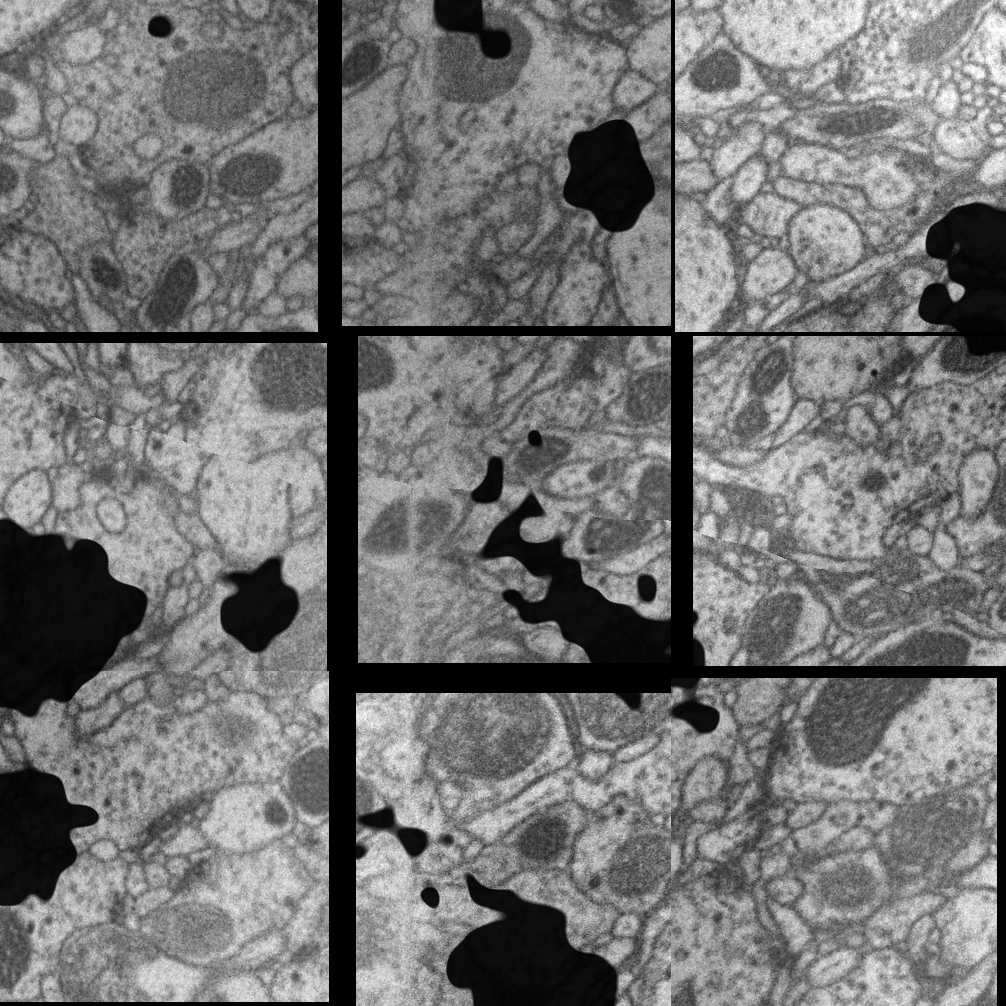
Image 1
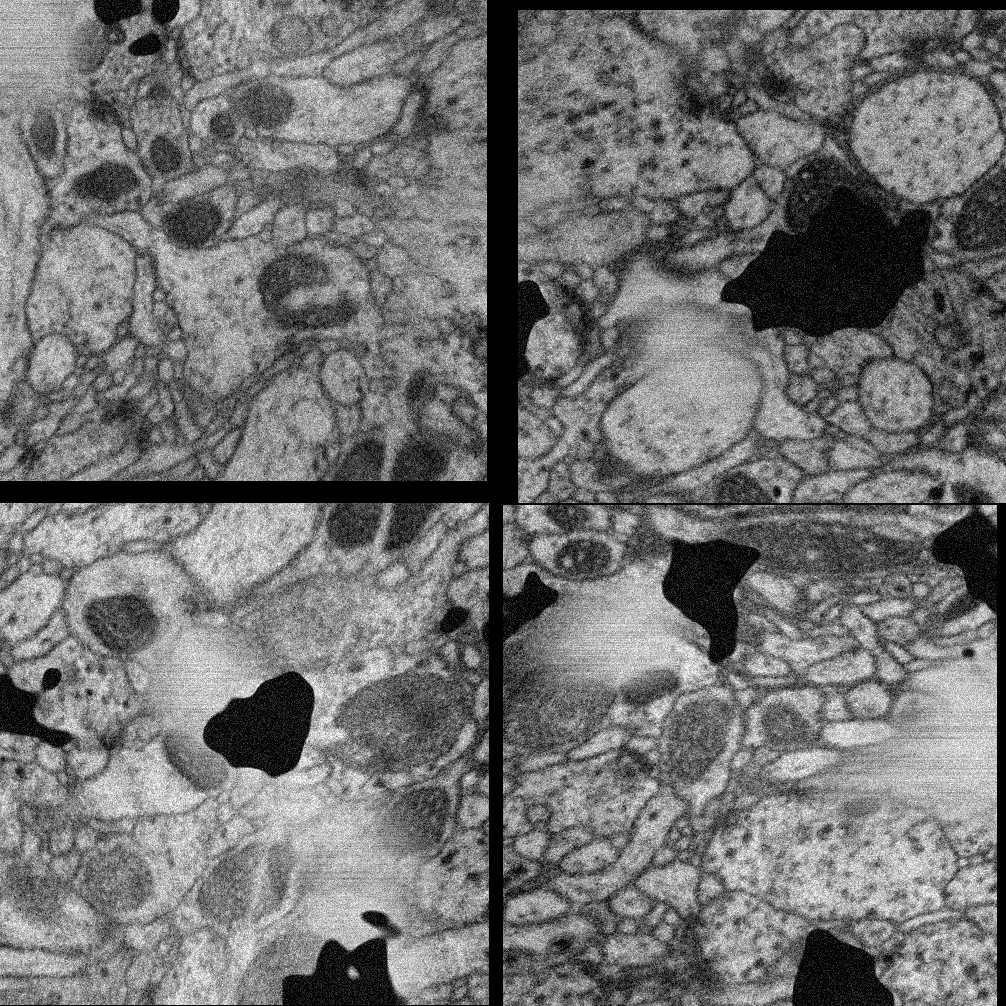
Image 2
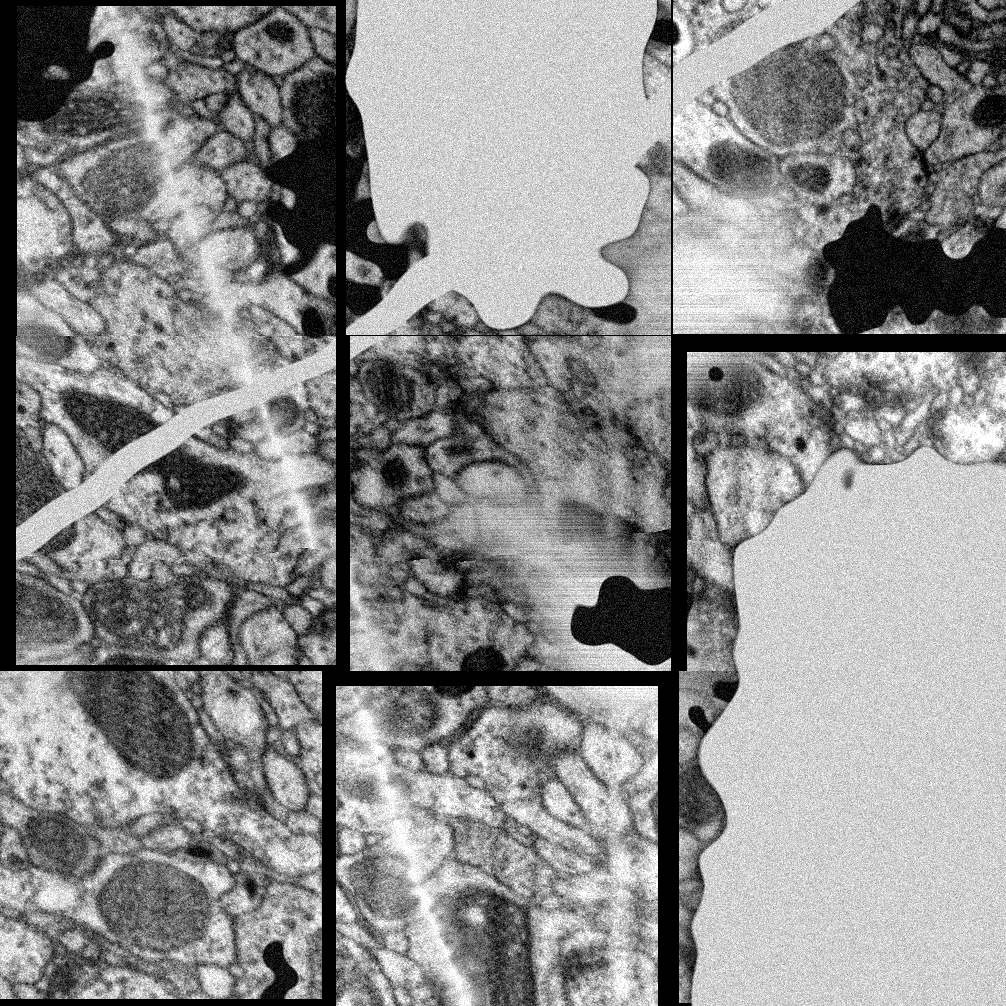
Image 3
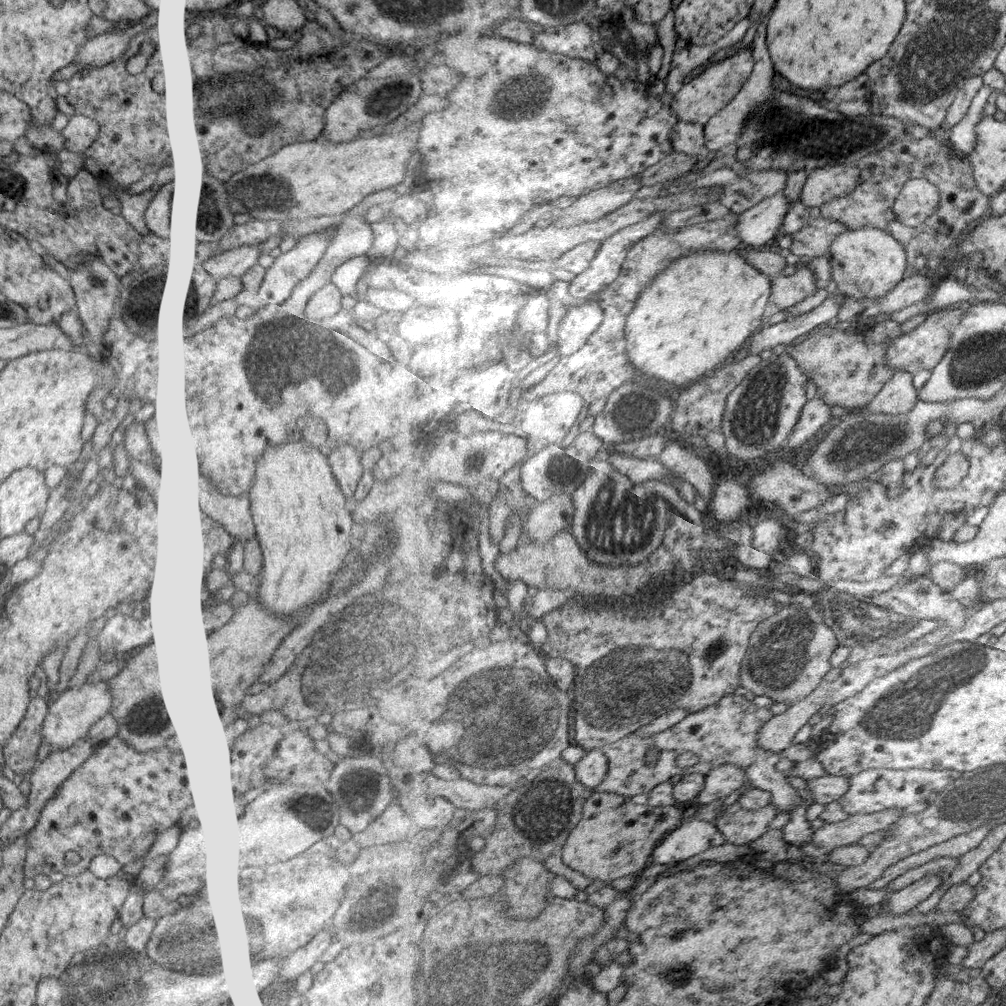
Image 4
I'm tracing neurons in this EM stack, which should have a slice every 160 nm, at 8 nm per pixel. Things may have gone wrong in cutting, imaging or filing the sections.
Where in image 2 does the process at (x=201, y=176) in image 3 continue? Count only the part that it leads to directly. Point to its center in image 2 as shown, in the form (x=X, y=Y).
(x=898, y=396)

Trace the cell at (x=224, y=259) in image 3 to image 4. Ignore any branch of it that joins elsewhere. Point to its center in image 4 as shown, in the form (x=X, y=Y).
(x=788, y=289)

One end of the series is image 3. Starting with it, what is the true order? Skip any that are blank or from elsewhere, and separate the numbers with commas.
3, 1, 4, 2

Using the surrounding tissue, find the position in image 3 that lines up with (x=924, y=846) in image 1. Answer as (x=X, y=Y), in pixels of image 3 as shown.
(x=71, y=867)

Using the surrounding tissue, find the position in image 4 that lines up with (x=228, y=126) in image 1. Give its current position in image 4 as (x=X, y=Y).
(x=260, y=139)

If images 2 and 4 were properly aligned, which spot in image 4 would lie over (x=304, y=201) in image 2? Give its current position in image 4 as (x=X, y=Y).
(x=308, y=285)

